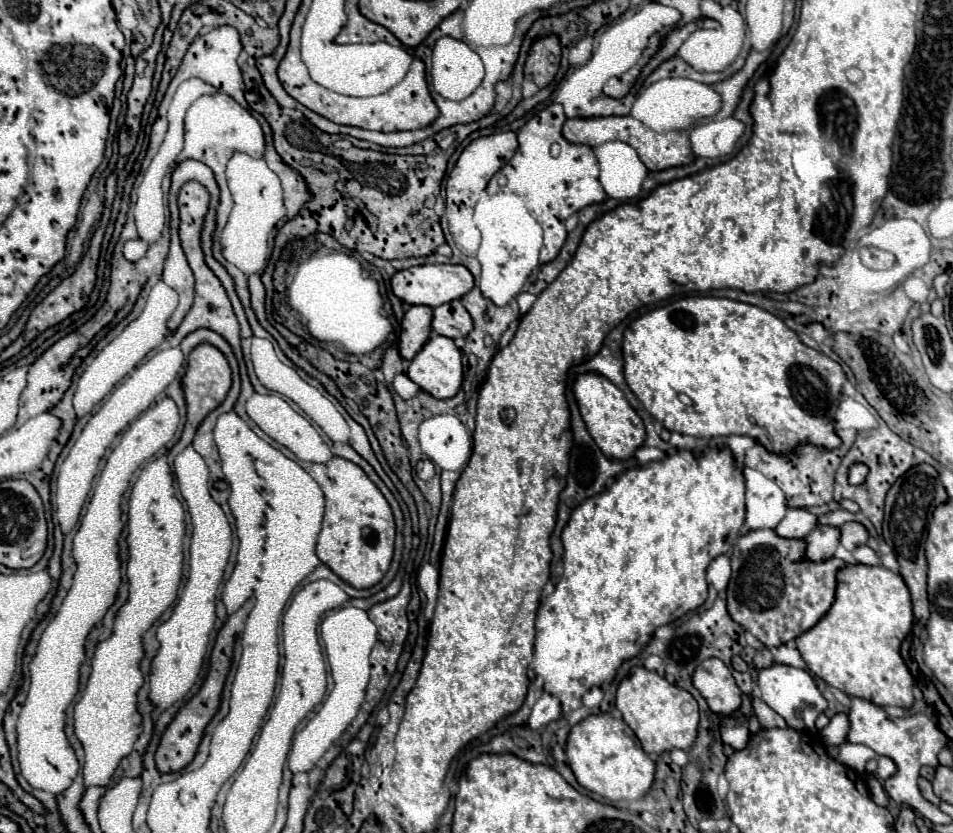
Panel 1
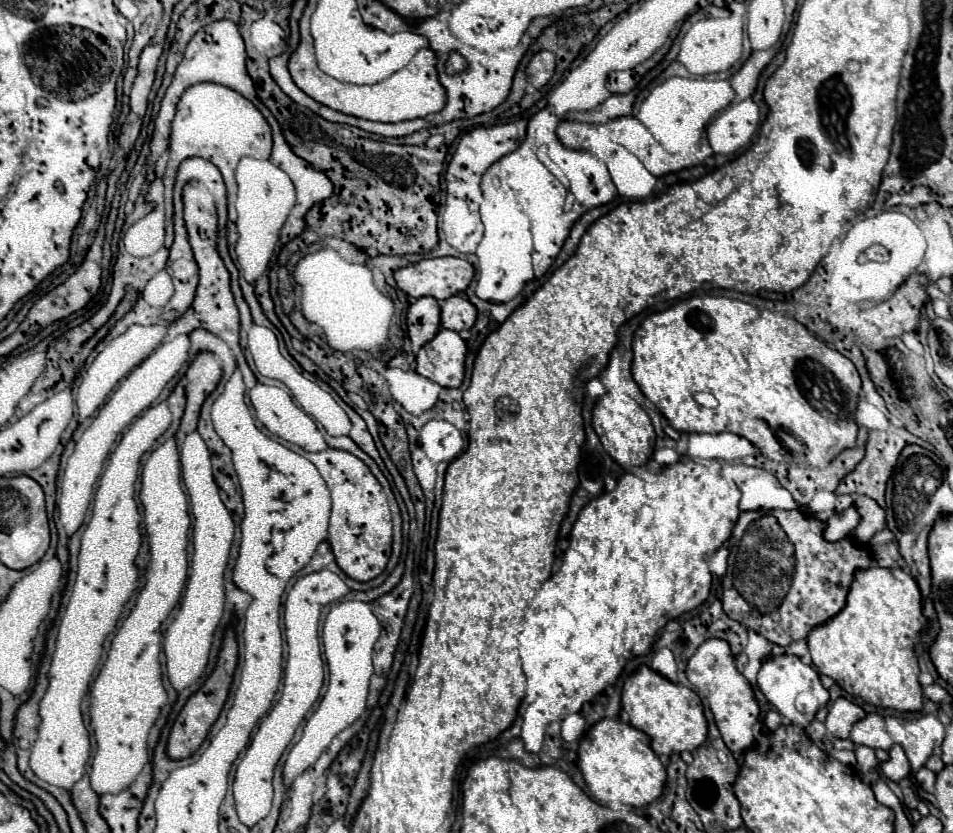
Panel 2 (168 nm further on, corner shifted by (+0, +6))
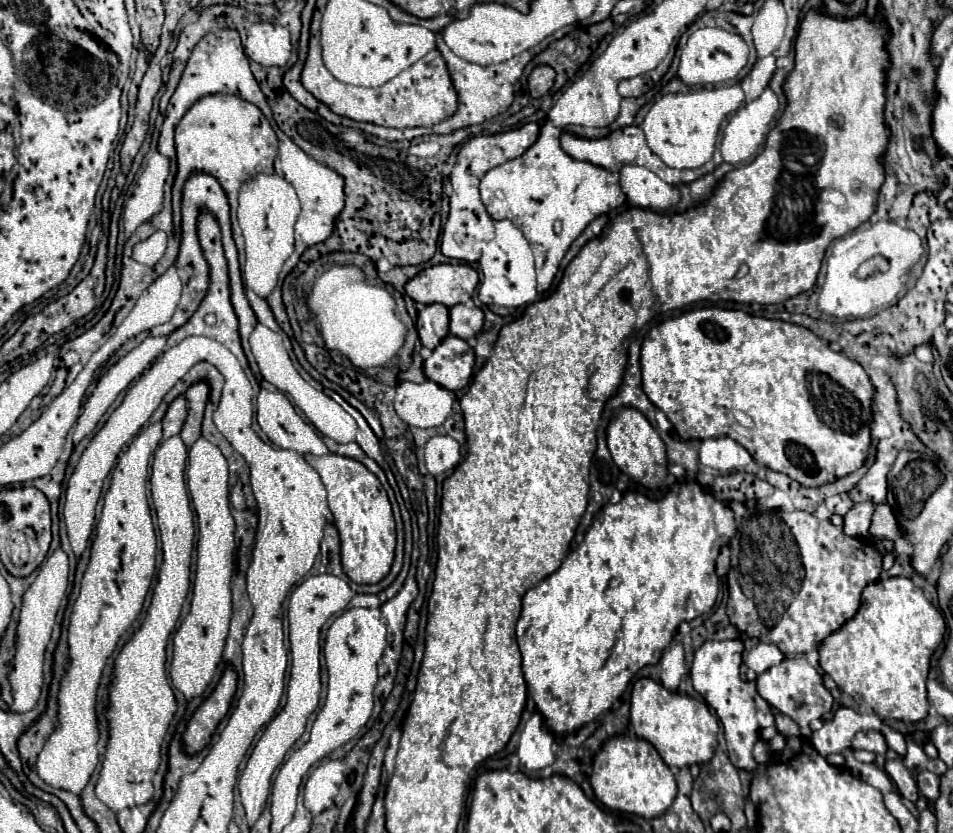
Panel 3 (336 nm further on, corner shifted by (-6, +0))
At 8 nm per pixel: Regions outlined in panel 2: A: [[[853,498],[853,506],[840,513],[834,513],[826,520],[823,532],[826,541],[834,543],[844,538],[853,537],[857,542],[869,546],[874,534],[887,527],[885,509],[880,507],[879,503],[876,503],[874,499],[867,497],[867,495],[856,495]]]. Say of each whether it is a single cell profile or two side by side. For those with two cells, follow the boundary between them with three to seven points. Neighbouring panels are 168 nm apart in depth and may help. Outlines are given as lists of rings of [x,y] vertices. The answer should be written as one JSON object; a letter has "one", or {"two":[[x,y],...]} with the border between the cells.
{"A":{"two":[[853,506],[860,518],[851,531],[851,536]]}}

